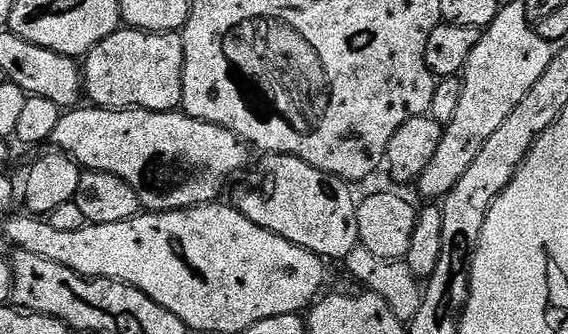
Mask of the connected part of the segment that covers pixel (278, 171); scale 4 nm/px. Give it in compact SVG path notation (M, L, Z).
M266 155L262 161L262 182L255 189L246 189L236 200L236 208L242 212L252 223L288 239L288 243L304 247L312 251L317 257L329 259L331 262L341 262L359 244L358 201L349 184L333 177L331 173L320 171L299 157L287 157L285 155Z

